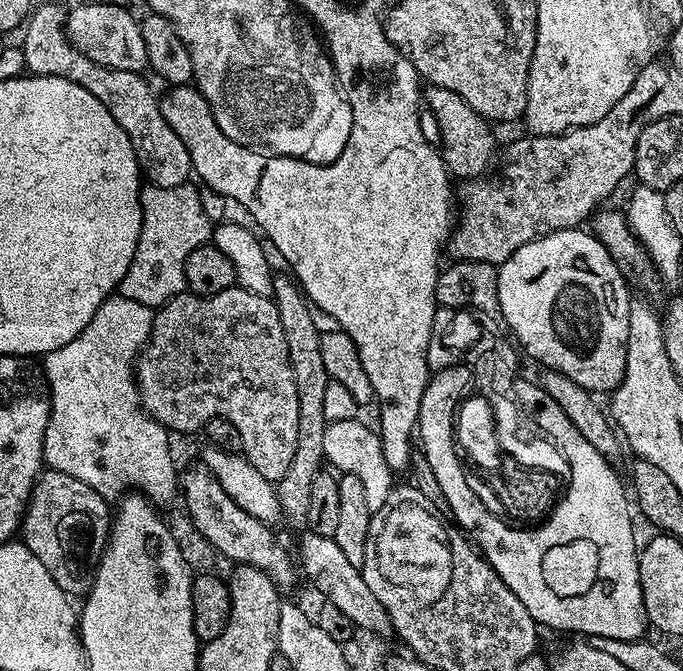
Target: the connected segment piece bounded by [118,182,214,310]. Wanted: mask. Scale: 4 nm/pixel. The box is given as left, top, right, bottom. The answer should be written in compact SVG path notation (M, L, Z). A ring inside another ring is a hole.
M192 182L169 188L150 183L141 187L142 234L138 234L138 250L134 250L134 262L130 262L126 278L122 278L119 295L134 298L134 302L142 302L142 306L155 310L185 291L186 258L190 258L198 246L211 241L214 227L202 208L200 191Z

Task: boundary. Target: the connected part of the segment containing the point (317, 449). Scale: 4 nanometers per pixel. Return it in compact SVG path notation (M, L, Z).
M273 275L271 297L276 301L278 318L282 318L282 330L286 334L290 366L294 370L294 386L298 390L298 447L294 450L290 470L286 470L281 480L275 481L276 493L283 519L289 520L294 527L303 529L307 525L310 514L310 485L314 483L314 478L326 464L323 442L329 422L326 413L322 411L322 406L329 378L326 365L322 363L320 345L322 328L321 325L316 325L316 320L312 317L313 309L310 307L310 301L300 285L291 275Z

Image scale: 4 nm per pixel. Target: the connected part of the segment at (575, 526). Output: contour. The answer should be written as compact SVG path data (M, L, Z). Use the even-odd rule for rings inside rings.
M457 362L453 368L435 373L429 379L420 403L418 444L424 447L422 455L442 486L442 494L452 512L451 519L499 574L502 582L506 582L518 602L526 606L537 625L544 627L545 624L560 632L581 632L584 638L641 639L650 625L639 584L633 509L625 481L623 484L619 474L612 469L615 468L613 461L598 454L591 442L586 442L574 422L566 418L566 410L561 410L550 394L542 392L539 404L536 401L537 385L524 378L524 388L520 388L524 408L528 408L536 420L548 420L561 439L564 452L568 452L568 460L572 460L572 492L568 492L564 508L556 512L556 520L552 520L544 532L508 532L508 528L496 524L496 520L480 508L480 500L468 492L468 484L464 484L460 468L456 468L456 456L452 456L448 420L452 420L452 404L456 404L456 396L460 396L460 388L464 388L464 380L468 380L471 372L470 367Z

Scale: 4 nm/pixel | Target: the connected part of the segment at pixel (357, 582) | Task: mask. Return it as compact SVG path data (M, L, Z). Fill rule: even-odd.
M305 531L304 537L300 540L300 560L298 556L298 564L308 575L308 580L349 620L352 624L357 624L364 632L377 632L378 635L384 636L387 632L393 631L392 619L388 617L388 612L382 606L382 602L378 602L378 598L374 598L374 590L370 590L370 586L366 586L366 578L363 571L352 565L347 559L346 554L342 554L342 549L338 547L338 542L330 536L319 536L313 532Z

